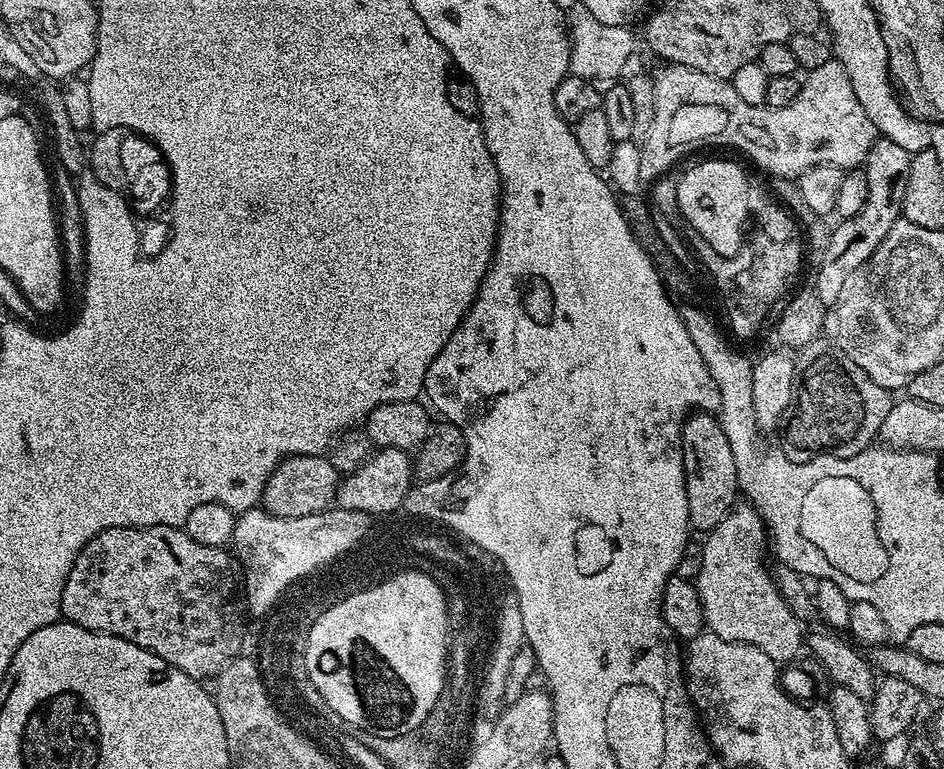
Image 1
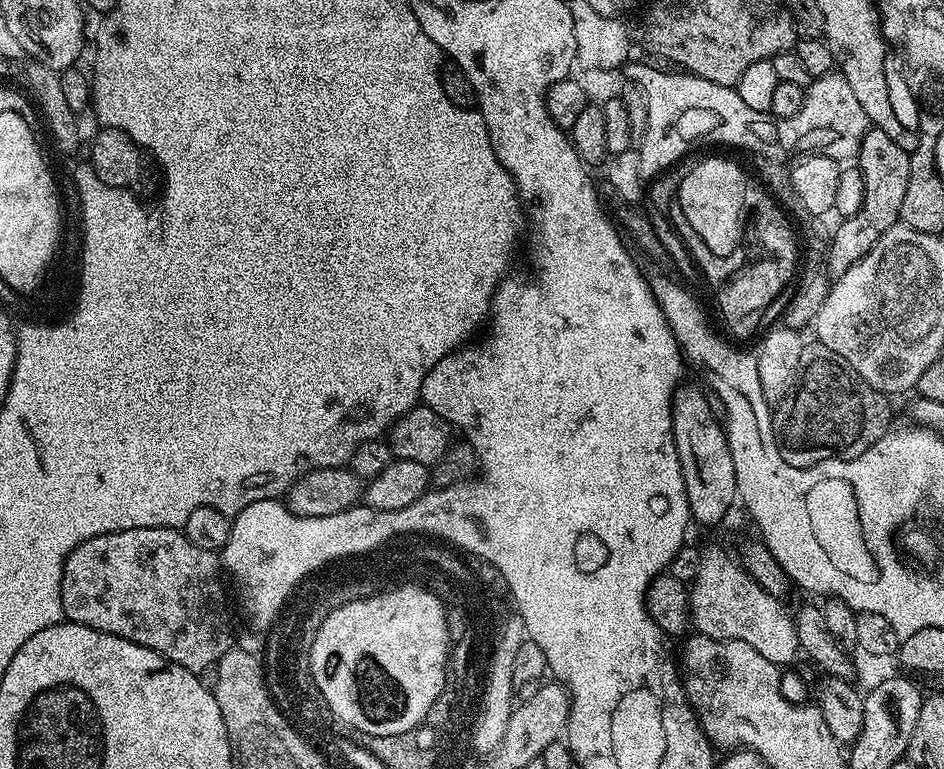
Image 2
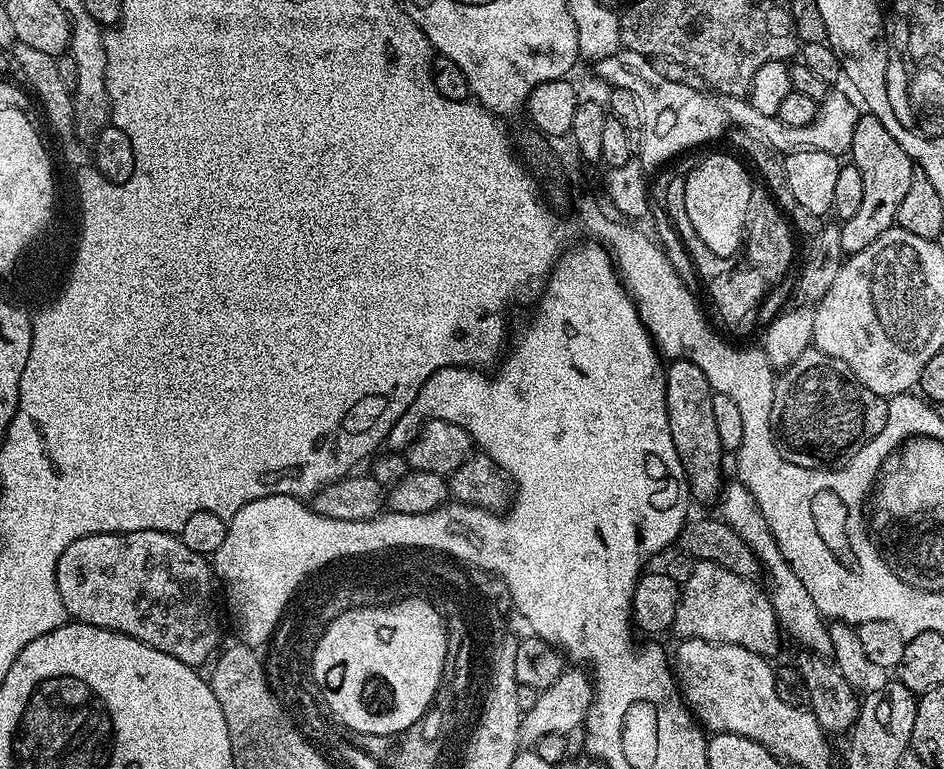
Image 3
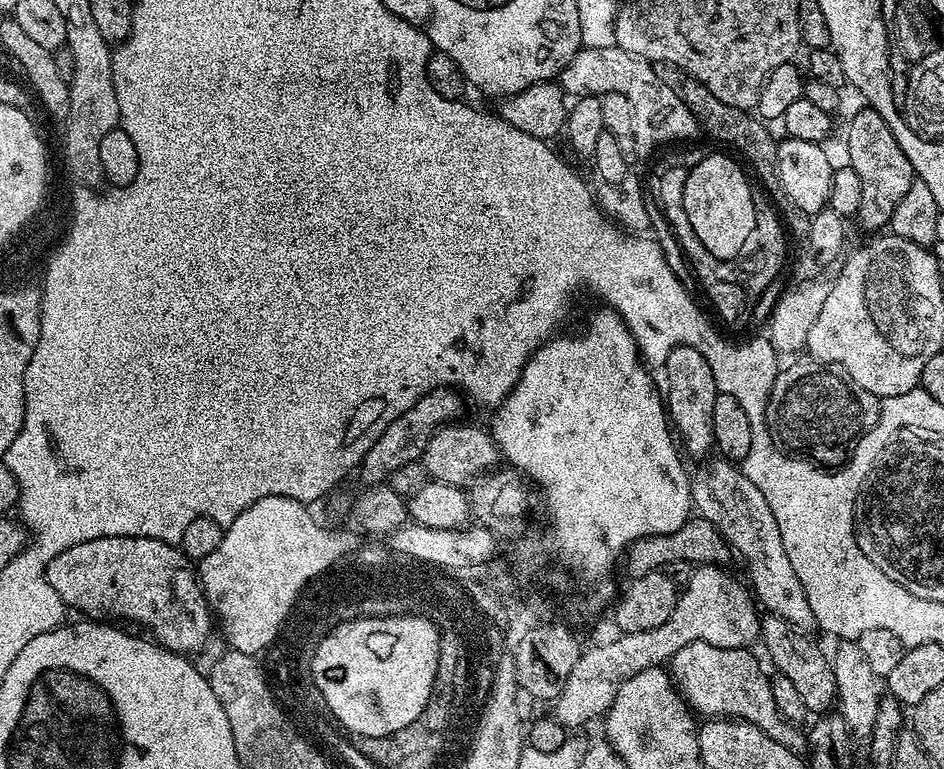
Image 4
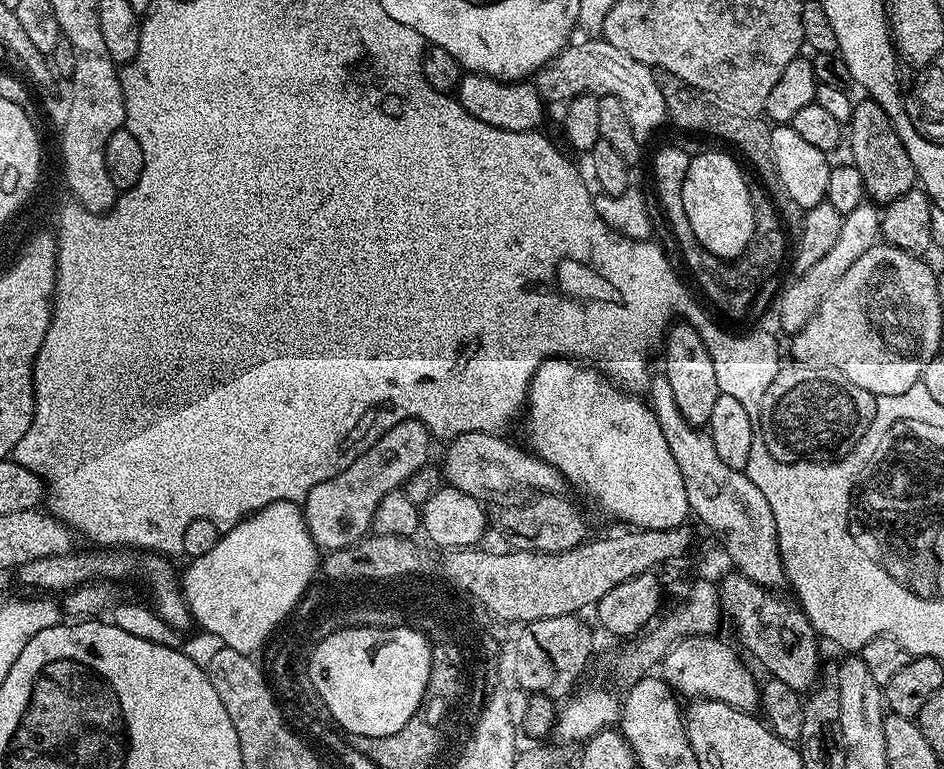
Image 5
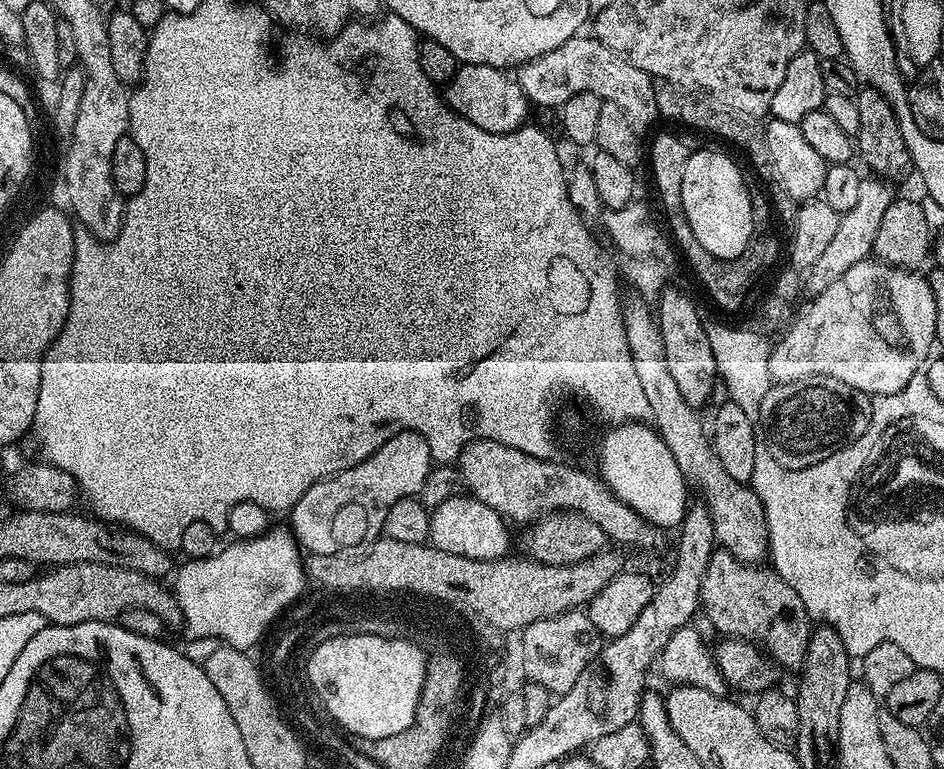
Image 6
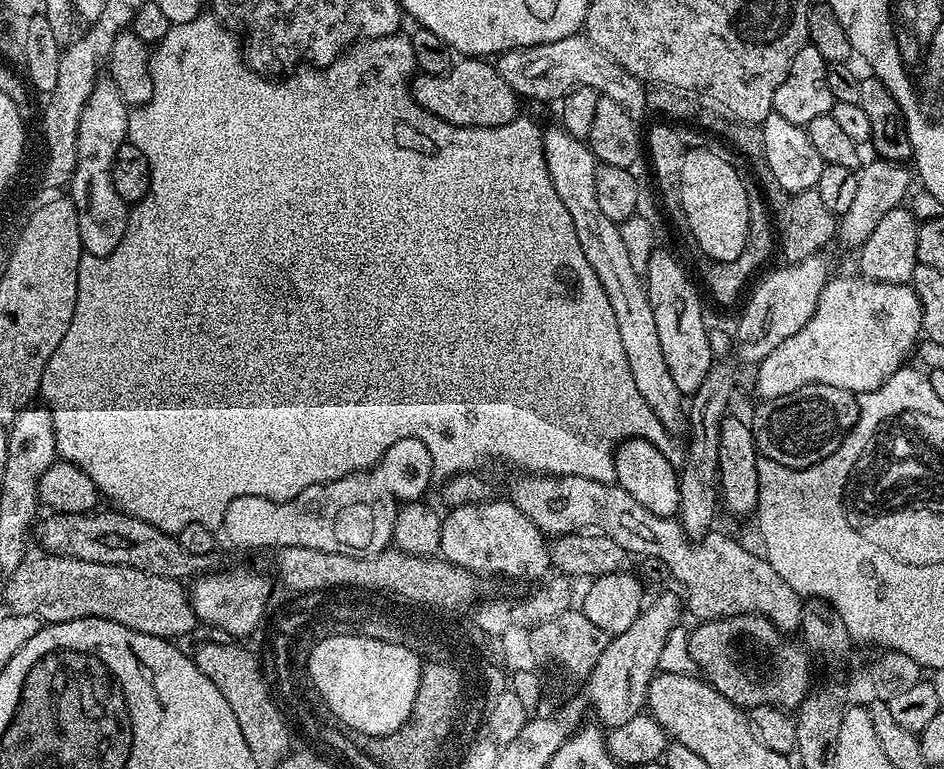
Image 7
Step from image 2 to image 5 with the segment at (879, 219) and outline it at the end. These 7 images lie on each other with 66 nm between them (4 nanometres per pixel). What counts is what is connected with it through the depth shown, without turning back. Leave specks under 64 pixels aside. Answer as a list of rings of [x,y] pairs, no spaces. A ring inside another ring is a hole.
[[[870,98],[863,99],[857,99],[852,105],[852,118],[846,125],[846,144],[852,147],[851,163],[856,165],[858,174],[862,174],[865,197],[877,206],[886,206],[894,202],[894,198],[902,198],[902,194],[917,187],[916,171],[886,110]]]

